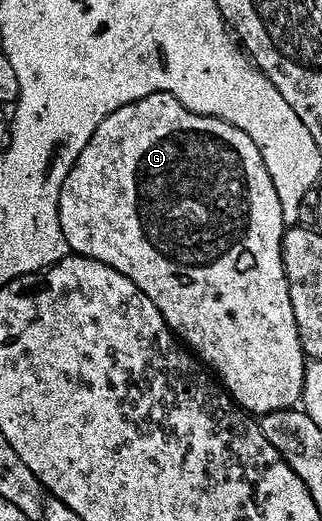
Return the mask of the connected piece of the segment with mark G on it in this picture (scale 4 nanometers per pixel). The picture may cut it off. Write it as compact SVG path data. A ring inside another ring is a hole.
M150 92L137 102L129 102L121 106L121 110L113 110L113 114L109 114L109 118L105 118L105 122L93 130L93 138L85 142L85 150L81 150L69 174L65 174L59 195L59 221L68 249L76 256L88 256L97 262L105 262L105 266L113 266L113 270L125 274L125 278L133 281L147 295L149 302L161 310L172 333L214 373L218 383L230 392L232 400L244 412L282 412L284 408L294 408L300 403L305 357L283 269L283 211L281 202L277 202L277 190L273 190L273 178L269 178L269 170L265 170L265 162L261 162L257 146L253 146L253 138L249 138L245 130L237 130L237 126L224 120L197 114L177 102L177 98L168 92Z

